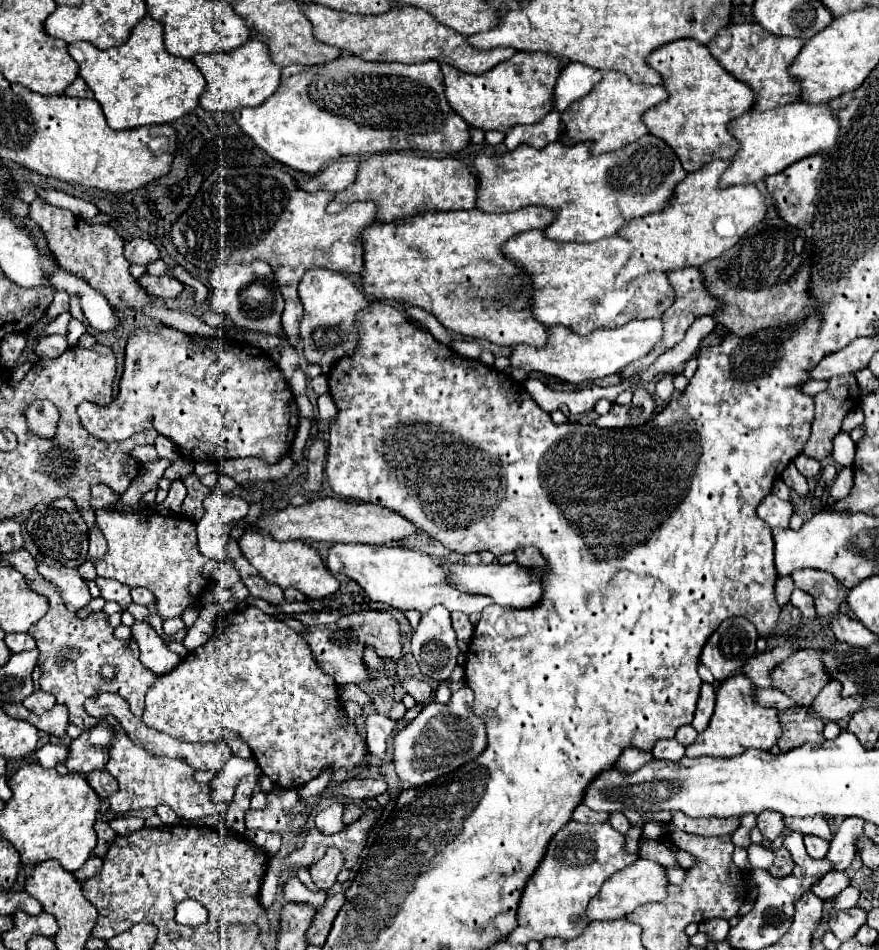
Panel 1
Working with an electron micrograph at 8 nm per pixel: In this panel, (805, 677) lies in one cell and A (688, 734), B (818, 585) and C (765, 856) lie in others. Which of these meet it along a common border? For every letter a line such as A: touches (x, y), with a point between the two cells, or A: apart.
A: apart
B: apart
C: apart

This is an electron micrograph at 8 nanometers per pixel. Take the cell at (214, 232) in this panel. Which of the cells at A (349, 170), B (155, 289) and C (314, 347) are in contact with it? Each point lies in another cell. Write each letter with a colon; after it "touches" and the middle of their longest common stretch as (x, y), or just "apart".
A: touches (314, 191)
B: apart
C: touches (300, 280)

